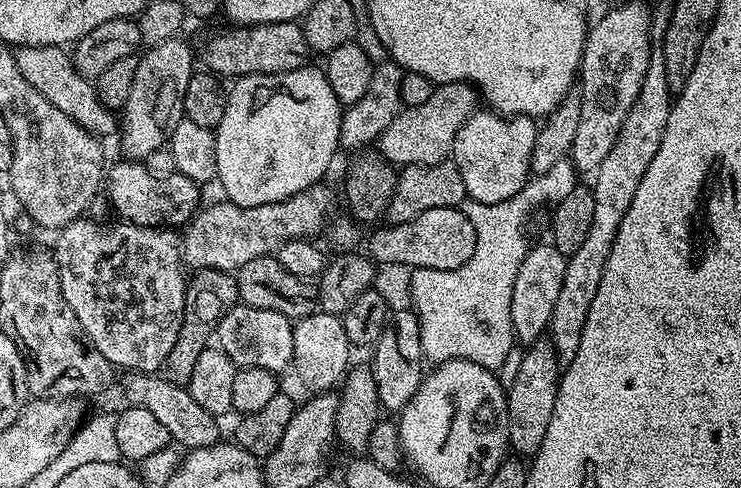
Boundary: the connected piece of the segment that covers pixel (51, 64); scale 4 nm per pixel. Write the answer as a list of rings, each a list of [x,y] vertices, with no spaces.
[[[25,44],[15,49],[18,70],[22,70],[22,78],[46,98],[62,114],[66,114],[78,126],[82,126],[97,138],[104,136],[115,137],[118,132],[118,116],[113,109],[108,108],[100,101],[96,93],[95,83],[89,77],[78,74],[71,55],[63,47],[55,44],[46,46],[30,46]]]

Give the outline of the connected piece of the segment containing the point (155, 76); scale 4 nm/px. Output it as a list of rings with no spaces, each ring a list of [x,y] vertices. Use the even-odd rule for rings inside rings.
[[[184,38],[162,42],[157,48],[148,48],[140,56],[138,74],[134,74],[134,87],[122,110],[122,131],[118,136],[127,159],[133,162],[147,161],[147,156],[154,155],[159,148],[167,145],[174,126],[184,115],[186,86],[193,71],[192,48]]]

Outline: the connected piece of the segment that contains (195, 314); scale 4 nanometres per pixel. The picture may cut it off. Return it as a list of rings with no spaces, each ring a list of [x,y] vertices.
[[[201,268],[193,276],[196,277],[193,280],[191,277],[186,284],[186,306],[182,330],[178,330],[178,340],[174,342],[174,348],[170,350],[168,360],[163,366],[169,382],[181,386],[188,385],[190,374],[194,374],[194,362],[198,362],[198,354],[202,354],[202,350],[209,347],[221,318],[236,307],[240,298],[236,277],[231,272]]]

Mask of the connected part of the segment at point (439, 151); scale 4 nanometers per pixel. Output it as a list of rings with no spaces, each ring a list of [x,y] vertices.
[[[441,84],[433,87],[432,96],[422,102],[422,106],[404,108],[386,126],[386,130],[378,141],[378,151],[384,159],[394,166],[417,164],[445,163],[452,155],[454,138],[458,138],[458,130],[478,108],[478,92],[470,84]]]

